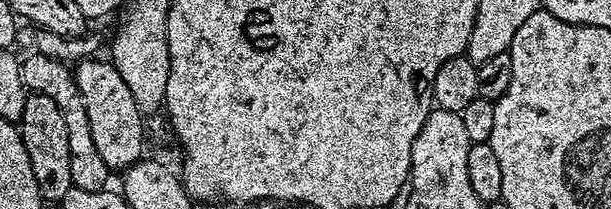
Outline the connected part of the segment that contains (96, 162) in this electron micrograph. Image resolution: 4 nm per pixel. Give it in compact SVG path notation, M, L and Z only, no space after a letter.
M37 52L31 54L28 59L25 57L21 61L20 75L31 93L50 96L50 100L54 100L54 104L58 104L58 108L62 108L66 116L66 128L70 132L70 180L73 186L83 188L85 192L105 189L109 185L110 171L106 160L102 160L97 146L94 145L94 136L90 136L90 120L86 116L86 104L82 104L75 73L57 59Z

